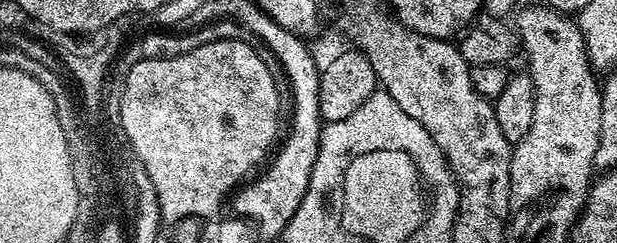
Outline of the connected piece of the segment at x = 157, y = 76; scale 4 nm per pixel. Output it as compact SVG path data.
M233 37L210 41L169 59L144 57L129 70L120 95L121 126L131 153L156 188L161 221L174 227L188 219L213 216L222 207L223 196L230 194L254 165L262 166L263 156L272 152L279 133L279 105L273 75L251 41Z

